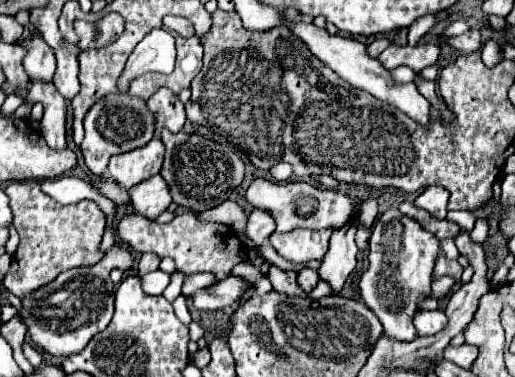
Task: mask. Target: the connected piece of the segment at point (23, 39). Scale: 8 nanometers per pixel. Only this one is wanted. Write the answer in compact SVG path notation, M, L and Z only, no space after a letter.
M34 24L24 26L24 32L22 32L18 44L22 48L26 48L26 56L24 56L22 64L24 64L24 70L28 72L28 76L50 82L54 76L56 58L54 58L54 52L50 50L50 46L46 46L42 36L34 28Z

